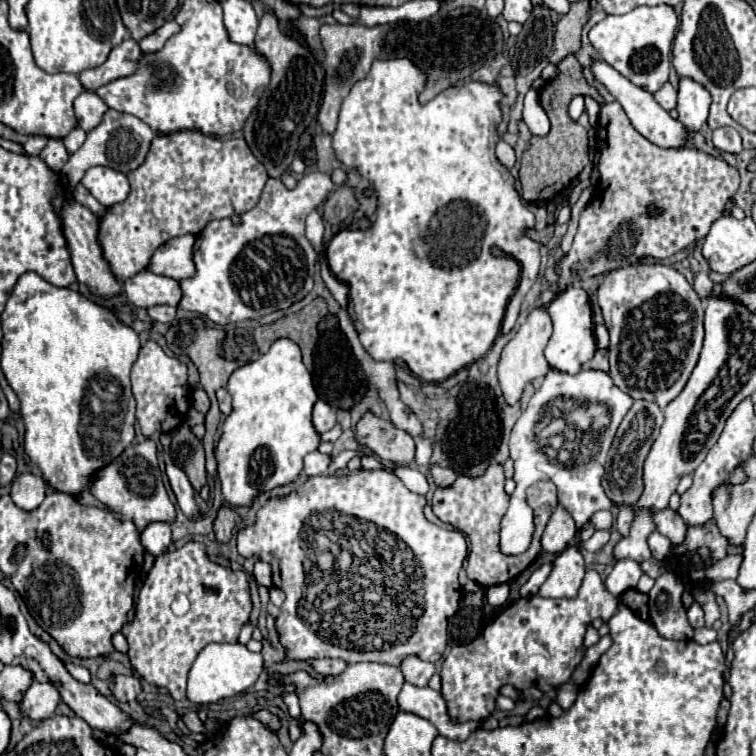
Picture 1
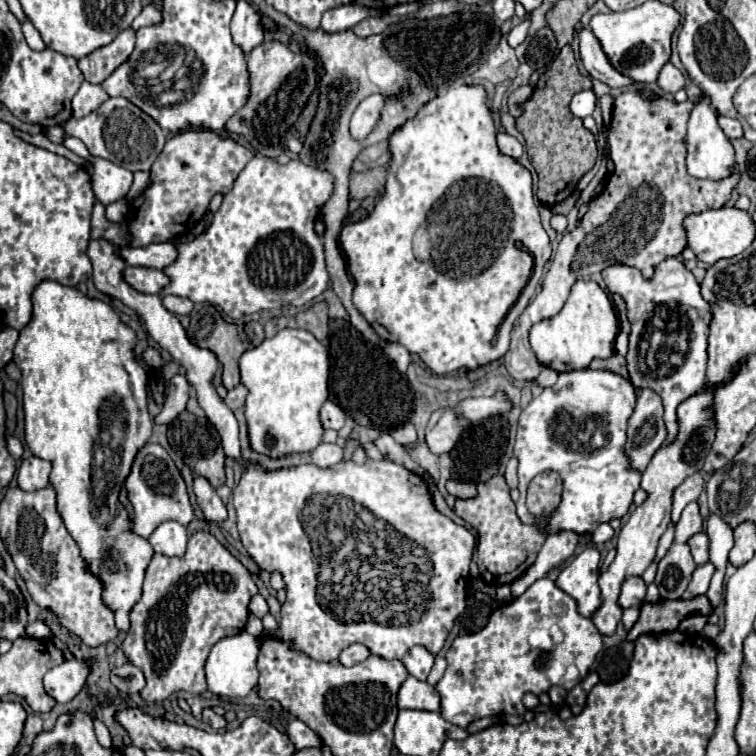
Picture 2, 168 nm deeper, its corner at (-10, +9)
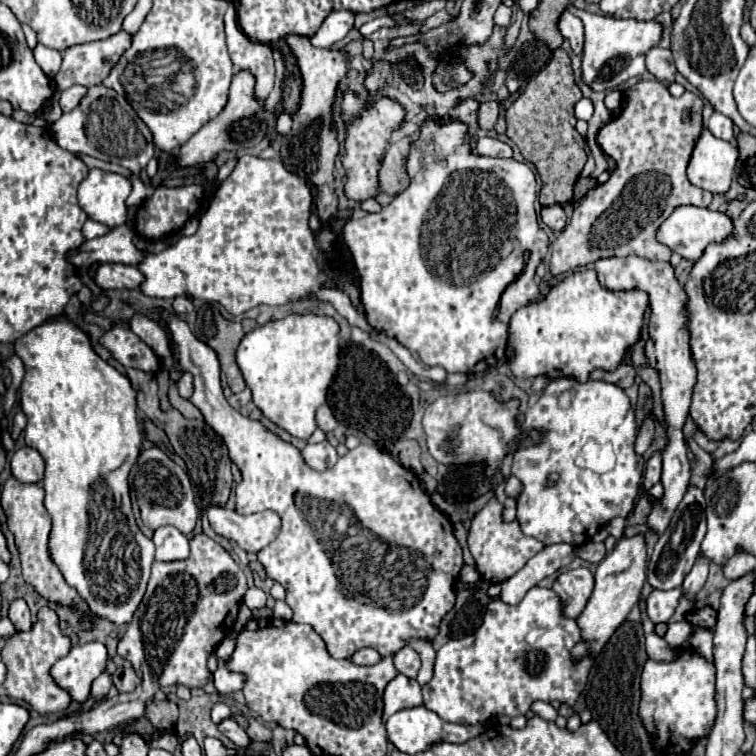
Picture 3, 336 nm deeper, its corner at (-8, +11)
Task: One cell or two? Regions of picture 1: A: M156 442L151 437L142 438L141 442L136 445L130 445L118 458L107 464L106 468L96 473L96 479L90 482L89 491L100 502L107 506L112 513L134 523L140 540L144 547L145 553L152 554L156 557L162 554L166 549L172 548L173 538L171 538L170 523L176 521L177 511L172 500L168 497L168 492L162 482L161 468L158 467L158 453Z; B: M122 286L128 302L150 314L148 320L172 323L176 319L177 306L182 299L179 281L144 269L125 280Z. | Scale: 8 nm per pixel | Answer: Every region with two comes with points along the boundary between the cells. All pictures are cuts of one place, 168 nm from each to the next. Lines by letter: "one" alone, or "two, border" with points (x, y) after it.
A: two, border (169, 523), (153, 521), (139, 533)
B: two, border (176, 307), (174, 305), (158, 304), (151, 305), (145, 311)

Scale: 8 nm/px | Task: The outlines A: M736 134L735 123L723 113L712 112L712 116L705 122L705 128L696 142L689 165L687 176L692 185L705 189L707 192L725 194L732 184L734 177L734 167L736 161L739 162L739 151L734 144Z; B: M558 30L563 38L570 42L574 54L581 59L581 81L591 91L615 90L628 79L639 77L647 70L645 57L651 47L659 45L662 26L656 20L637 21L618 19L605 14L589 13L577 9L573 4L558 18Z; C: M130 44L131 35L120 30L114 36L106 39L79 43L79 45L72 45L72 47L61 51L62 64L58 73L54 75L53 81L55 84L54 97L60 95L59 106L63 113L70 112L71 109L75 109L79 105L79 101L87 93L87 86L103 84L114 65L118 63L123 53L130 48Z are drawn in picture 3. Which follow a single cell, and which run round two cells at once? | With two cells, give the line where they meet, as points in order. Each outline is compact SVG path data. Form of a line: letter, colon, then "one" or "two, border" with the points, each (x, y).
A: two, border (705, 128), (719, 139), (733, 142)
B: two, border (567, 9), (582, 23), (581, 56)
C: two, border (86, 87), (77, 83), (72, 84), (59, 94)

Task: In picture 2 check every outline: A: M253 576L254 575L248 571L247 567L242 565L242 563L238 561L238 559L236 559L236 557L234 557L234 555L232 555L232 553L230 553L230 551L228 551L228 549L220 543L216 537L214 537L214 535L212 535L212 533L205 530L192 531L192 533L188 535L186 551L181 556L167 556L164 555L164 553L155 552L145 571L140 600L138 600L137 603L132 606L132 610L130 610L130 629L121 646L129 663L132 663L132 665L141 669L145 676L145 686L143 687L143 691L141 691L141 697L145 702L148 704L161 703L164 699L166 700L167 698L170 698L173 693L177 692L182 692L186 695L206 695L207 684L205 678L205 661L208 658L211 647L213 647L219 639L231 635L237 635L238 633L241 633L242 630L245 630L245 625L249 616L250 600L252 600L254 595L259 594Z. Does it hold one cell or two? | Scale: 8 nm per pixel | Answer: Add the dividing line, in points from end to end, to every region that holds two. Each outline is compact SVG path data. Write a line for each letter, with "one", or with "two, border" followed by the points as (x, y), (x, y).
A: one

